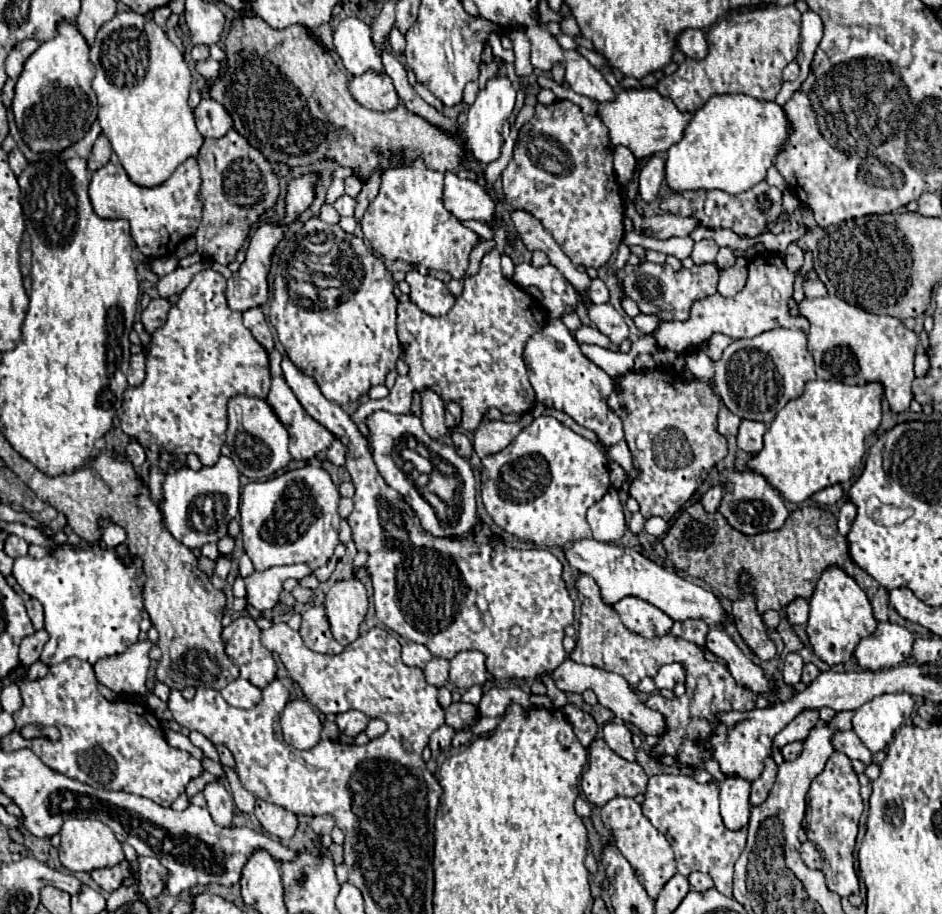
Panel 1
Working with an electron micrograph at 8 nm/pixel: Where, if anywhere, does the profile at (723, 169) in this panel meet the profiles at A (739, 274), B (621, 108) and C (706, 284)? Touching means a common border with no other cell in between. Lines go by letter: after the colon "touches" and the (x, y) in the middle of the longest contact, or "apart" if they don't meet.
A: apart
B: touches (683, 134)
C: apart

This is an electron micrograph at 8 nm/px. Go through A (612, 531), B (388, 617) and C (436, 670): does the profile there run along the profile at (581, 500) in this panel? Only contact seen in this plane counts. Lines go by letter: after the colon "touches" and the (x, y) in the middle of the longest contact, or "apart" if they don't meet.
A: touches (587, 510)
B: touches (544, 546)
C: apart

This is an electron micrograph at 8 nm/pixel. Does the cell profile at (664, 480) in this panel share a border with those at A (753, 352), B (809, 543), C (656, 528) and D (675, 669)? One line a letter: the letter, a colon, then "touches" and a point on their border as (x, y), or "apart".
A: touches (717, 394)
B: touches (678, 512)
C: touches (659, 517)
D: apart

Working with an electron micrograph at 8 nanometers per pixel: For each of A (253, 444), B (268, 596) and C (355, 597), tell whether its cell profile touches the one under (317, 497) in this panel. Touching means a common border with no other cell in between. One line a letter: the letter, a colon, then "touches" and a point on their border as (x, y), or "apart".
A: touches (262, 480)
B: touches (286, 565)
C: apart

